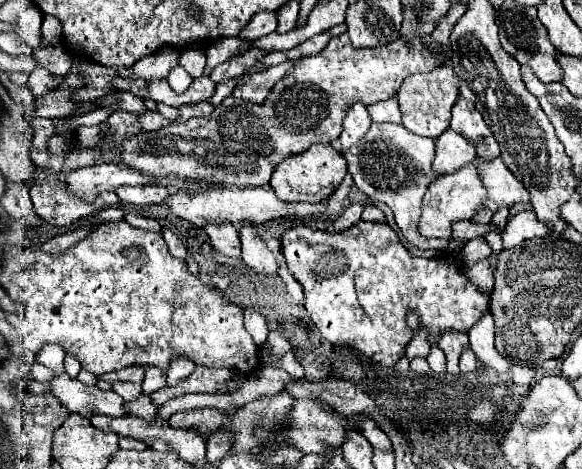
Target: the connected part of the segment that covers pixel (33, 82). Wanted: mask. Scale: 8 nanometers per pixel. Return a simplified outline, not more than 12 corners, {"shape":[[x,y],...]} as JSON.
{"shape":[[38,67],[28,87],[36,97],[60,89],[66,75]]}

